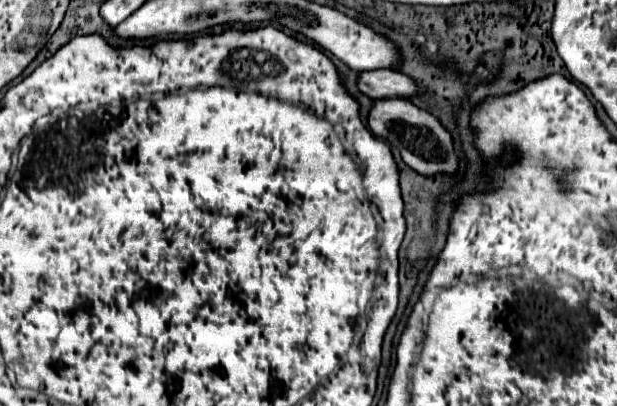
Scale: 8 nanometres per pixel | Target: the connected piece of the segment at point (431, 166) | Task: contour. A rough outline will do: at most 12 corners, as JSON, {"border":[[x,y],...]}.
{"border":[[405,98],[371,104],[371,132],[419,174],[455,174],[449,132]]}

